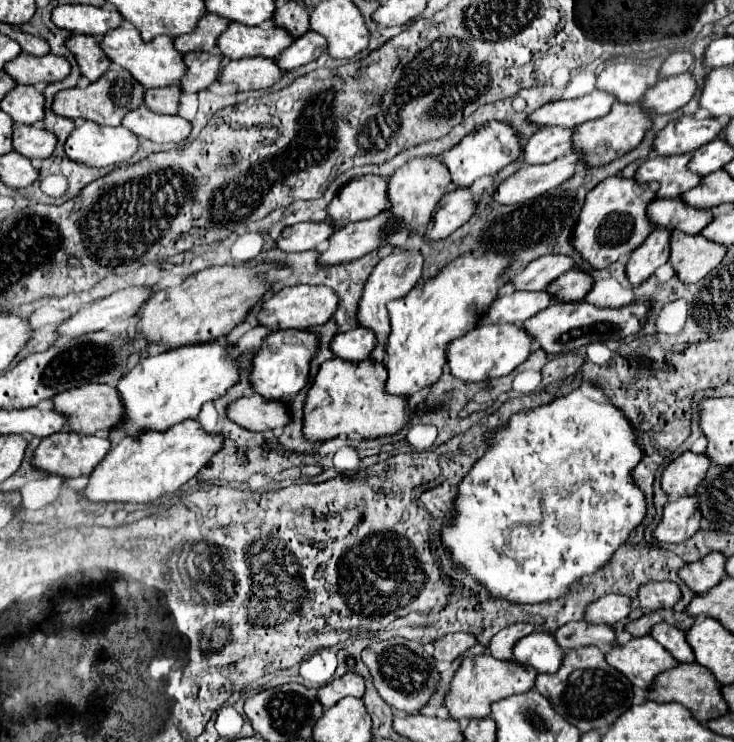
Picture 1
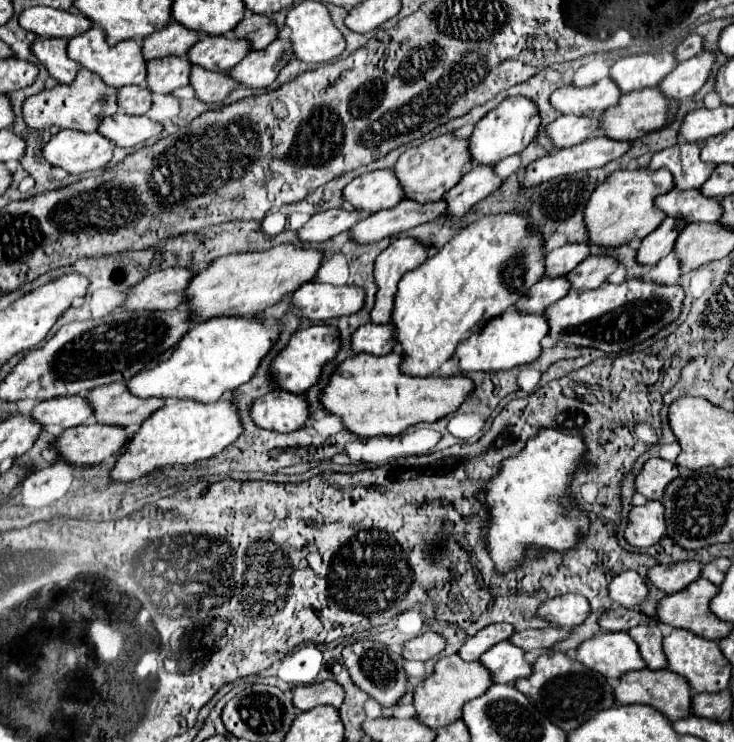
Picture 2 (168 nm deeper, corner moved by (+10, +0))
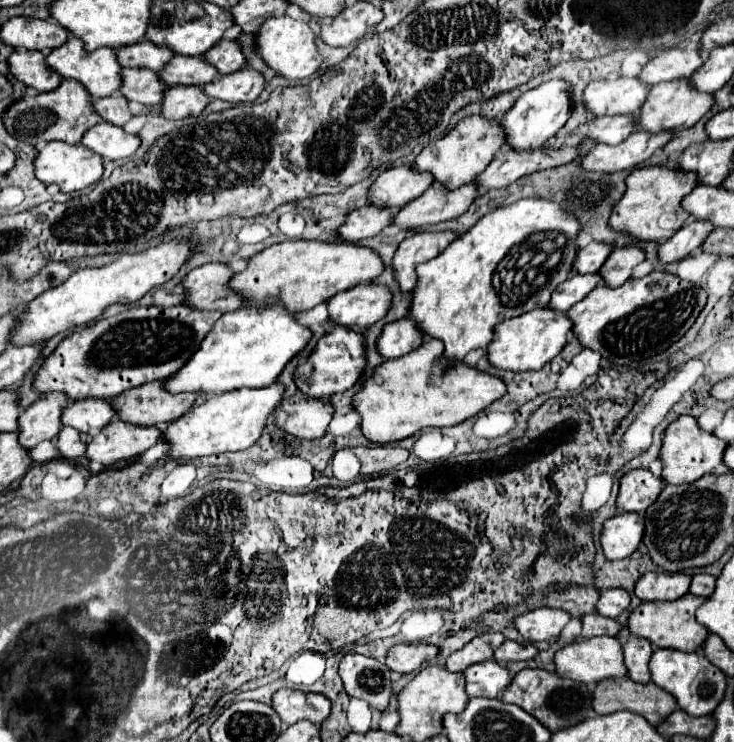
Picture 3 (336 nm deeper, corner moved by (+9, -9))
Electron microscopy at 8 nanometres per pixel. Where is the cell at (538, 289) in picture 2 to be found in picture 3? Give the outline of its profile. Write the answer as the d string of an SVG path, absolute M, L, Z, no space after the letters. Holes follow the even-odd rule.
M573 273L573 277L569 277L569 281L565 281L563 285L559 285L553 293L553 301L549 303L551 309L561 309L561 311L569 311L575 303L579 303L581 299L585 299L597 285L601 283L601 275L599 273Z

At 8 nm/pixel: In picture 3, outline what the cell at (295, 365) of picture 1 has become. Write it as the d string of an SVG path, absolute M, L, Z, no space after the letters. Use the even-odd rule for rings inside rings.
M339 327L327 335L323 335L315 347L315 351L309 355L305 365L299 365L295 371L295 383L297 387L311 397L323 397L323 395L335 395L351 389L357 379L363 375L363 369L367 365L365 355L365 337L363 333L357 333L349 327Z

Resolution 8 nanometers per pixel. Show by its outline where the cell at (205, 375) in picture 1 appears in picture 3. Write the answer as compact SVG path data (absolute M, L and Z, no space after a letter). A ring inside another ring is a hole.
M281 303L259 307L243 305L237 311L221 315L193 359L165 381L165 389L171 389L171 393L225 393L241 387L259 389L271 385L277 381L285 365L307 347L311 337L311 329L299 325L295 313Z

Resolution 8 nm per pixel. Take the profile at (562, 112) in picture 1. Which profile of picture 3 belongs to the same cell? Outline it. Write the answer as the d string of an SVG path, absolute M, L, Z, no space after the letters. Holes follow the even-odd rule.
M611 77L591 81L585 89L583 103L593 115L621 115L637 113L645 103L649 85L639 77Z

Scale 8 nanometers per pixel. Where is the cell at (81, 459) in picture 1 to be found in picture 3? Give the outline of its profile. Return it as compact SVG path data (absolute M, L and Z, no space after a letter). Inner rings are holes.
M113 419L87 445L87 459L97 461L103 467L111 467L123 459L137 459L161 439L163 431L159 427L139 427L121 419Z

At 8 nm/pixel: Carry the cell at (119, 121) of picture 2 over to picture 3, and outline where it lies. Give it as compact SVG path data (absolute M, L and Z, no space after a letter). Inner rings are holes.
M97 123L85 131L81 145L101 155L103 159L125 159L131 157L139 147L139 137L125 133L121 127L109 123Z

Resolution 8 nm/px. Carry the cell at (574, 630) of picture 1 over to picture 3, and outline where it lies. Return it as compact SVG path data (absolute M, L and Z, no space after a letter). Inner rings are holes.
M505 641L495 653L493 659L500 665L507 665L509 662L527 661L533 659L539 651L533 645L521 645L517 641Z

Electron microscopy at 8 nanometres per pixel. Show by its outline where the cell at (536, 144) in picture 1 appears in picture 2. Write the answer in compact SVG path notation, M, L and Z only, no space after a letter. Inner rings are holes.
M558 116L544 128L544 134L552 140L552 148L568 148L584 142L584 138L598 132L598 120L584 116Z

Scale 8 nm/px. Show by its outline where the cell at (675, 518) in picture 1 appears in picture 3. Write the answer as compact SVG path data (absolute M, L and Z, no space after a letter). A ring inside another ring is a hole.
M619 513L603 523L601 549L607 561L629 557L641 545L641 533L645 531L643 517L637 513Z

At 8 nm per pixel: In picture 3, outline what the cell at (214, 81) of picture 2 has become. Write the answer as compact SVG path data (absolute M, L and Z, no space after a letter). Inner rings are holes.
M167 87L161 101L161 115L165 119L185 119L199 115L209 99L199 87Z

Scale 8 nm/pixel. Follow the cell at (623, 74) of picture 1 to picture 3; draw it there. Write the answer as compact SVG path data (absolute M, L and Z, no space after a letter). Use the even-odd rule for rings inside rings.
M689 39L681 41L681 48L685 49L665 49L665 51L661 51L657 57L653 57L647 63L647 67L641 71L639 77L647 85L657 85L661 81L691 77L703 65L699 45L693 46L696 43Z

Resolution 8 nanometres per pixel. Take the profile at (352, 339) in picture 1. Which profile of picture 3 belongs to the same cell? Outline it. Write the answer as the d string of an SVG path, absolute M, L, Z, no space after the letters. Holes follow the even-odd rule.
M405 317L401 321L385 325L377 341L377 349L383 355L383 359L395 359L415 351L423 343L423 337L425 335L417 327L417 323L411 321L411 317Z

